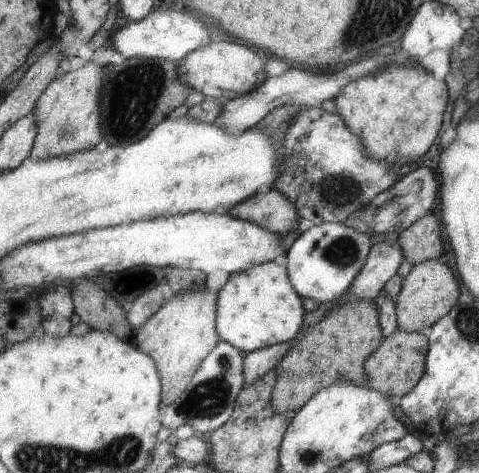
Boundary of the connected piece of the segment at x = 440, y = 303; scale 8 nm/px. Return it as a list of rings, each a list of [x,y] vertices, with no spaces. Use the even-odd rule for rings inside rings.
[[[431,258],[415,265],[405,277],[401,293],[396,298],[399,329],[404,332],[420,332],[425,328],[432,328],[459,304],[459,294],[461,286],[455,272],[447,264],[440,264],[435,258]]]

